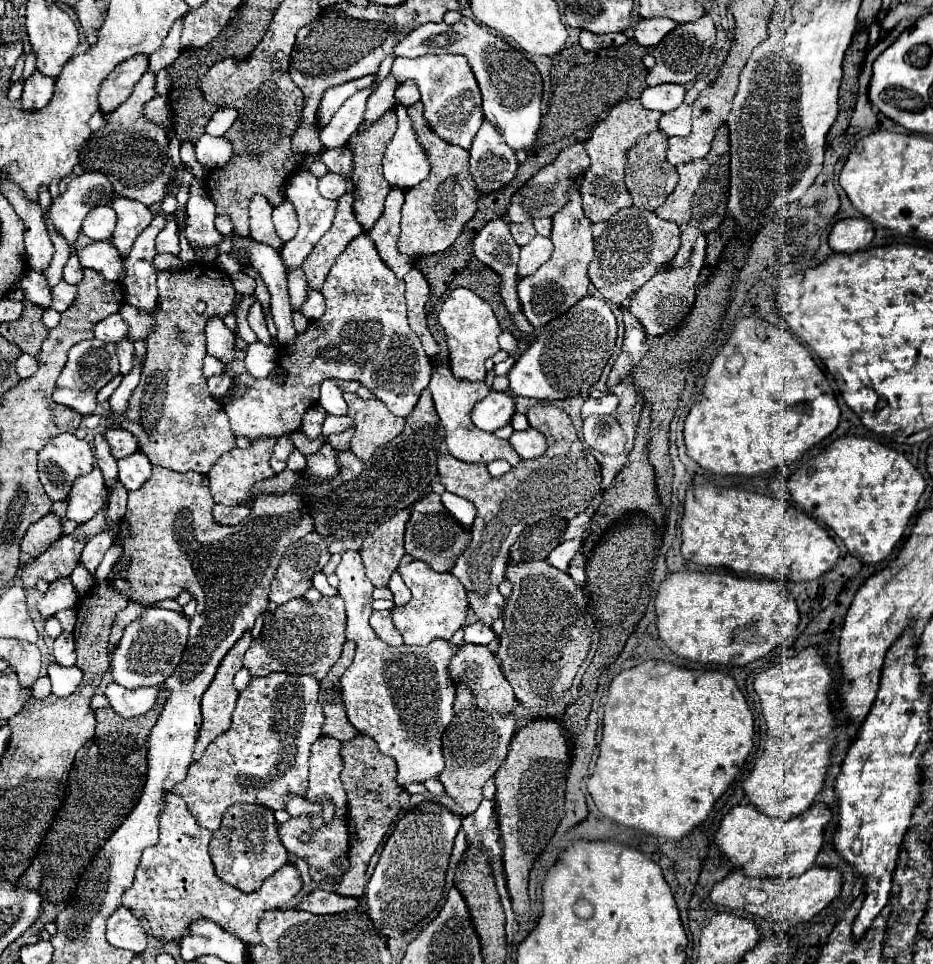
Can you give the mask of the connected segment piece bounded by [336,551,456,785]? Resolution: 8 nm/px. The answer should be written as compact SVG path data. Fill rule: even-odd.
M346 551L336 575L340 579L338 593L346 603L348 615L346 637L356 643L356 657L340 679L348 719L360 733L376 739L384 755L396 759L396 781L400 785L438 779L444 769L442 733L454 717L452 705L456 689L448 677L448 663L456 653L456 645L442 639L434 639L428 647L386 645L368 625L368 619L374 611L374 585L366 577L362 555L358 551Z

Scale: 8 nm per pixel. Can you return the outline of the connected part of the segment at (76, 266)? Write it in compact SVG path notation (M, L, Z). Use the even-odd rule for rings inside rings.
M70 253L70 259L68 259L68 263L66 263L66 267L64 267L64 275L62 275L68 283L78 283L80 279L82 279L82 267L80 267L80 263L76 261L76 257L74 257L74 253Z

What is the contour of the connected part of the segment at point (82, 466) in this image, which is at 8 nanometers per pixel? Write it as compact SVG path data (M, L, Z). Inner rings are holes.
M72 433L54 437L38 453L40 481L52 501L66 501L72 483L92 471L92 449L88 441L76 439Z

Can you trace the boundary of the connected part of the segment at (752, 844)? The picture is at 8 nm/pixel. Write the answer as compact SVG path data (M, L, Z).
M814 803L794 819L780 821L762 815L754 805L736 805L716 833L716 843L724 855L750 877L798 877L810 869L824 843L824 827L832 819L832 809L826 803Z

